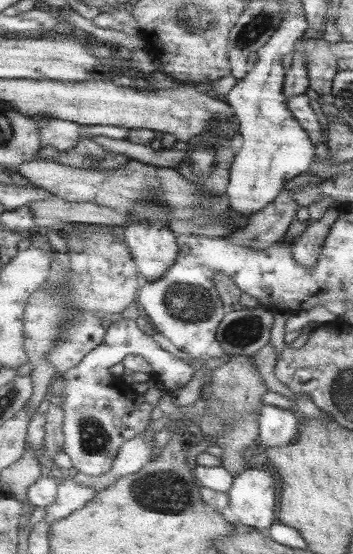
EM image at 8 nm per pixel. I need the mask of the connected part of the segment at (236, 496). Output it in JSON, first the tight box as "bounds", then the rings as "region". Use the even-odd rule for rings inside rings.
{"bounds":[230,469,276,535],"region":[[[246,469],[234,477],[230,489],[230,509],[240,523],[270,535],[276,523],[276,479],[264,469]]]}

